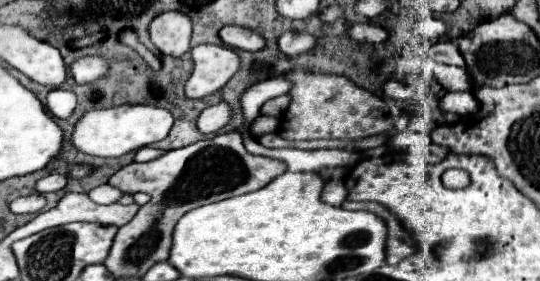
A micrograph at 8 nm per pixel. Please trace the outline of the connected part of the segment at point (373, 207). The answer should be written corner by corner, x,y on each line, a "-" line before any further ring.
344,201
342,203
344,209
348,211
370,211
374,215
378,215
382,221
386,221
386,227
388,227
388,239
386,239
386,263
388,265
396,265
400,263
404,257
412,255
416,251
416,241
410,237
408,231
402,229
402,225
398,223
398,219
388,211
384,209
382,205
378,203
350,203
350,201

